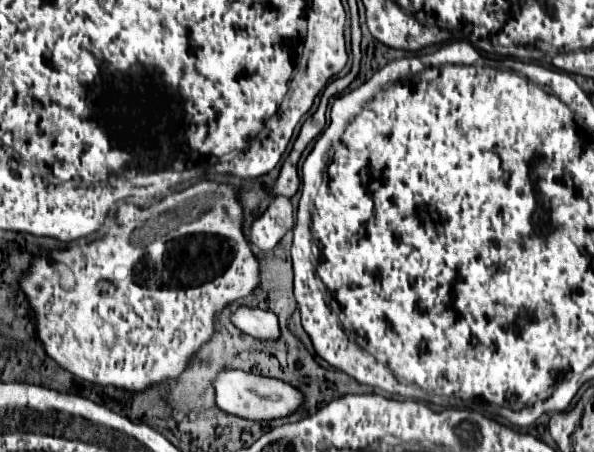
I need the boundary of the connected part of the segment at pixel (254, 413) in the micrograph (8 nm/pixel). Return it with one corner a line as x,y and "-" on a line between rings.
223,371
215,379
215,393
217,393
217,405
231,413
239,415
243,419
253,419
253,421
273,421
273,419
283,419
295,413
305,397
303,393
293,387
287,381
273,379
273,377
263,377
259,373
247,373
247,371

